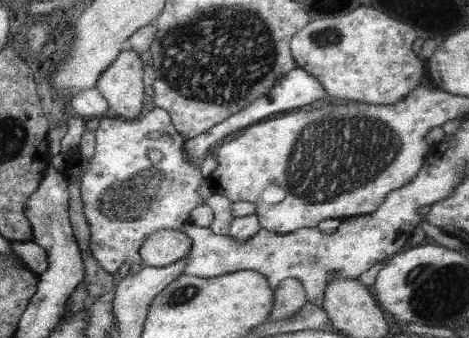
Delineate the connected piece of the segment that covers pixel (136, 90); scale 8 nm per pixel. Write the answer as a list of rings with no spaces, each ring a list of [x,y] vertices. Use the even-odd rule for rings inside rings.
[[[127,47],[112,66],[100,76],[96,83],[99,93],[107,99],[109,109],[124,119],[135,119],[143,107],[143,87],[141,81],[143,65],[141,54]]]

